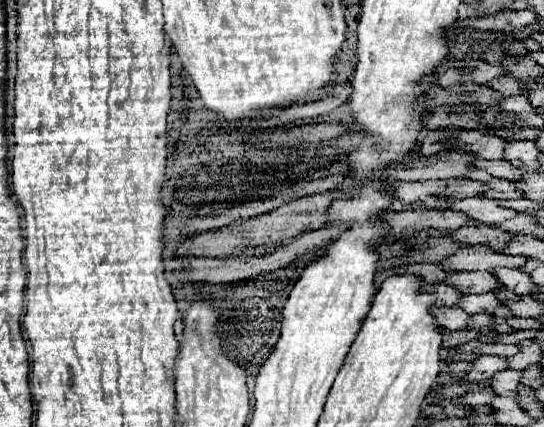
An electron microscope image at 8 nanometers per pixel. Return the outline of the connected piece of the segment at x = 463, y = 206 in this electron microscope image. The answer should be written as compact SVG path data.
M472 197L472 199L454 201L454 203L448 203L446 209L464 213L466 217L470 217L470 219L474 219L478 223L484 223L484 225L498 225L498 223L502 223L502 221L512 219L512 217L518 215L512 209L498 207L496 201L488 199L488 197Z

